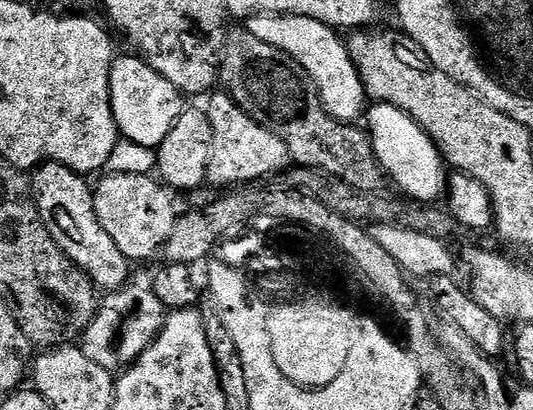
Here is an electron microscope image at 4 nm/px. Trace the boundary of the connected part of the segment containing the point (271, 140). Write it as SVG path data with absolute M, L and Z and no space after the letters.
M212 91L209 99L211 101L205 104L205 111L209 126L213 126L213 154L209 154L208 185L216 184L219 190L227 190L232 186L263 182L274 177L271 176L274 172L282 173L292 163L285 142L281 142L277 134L265 130L265 126L261 126L253 118L249 118L249 114L238 108L226 91Z

